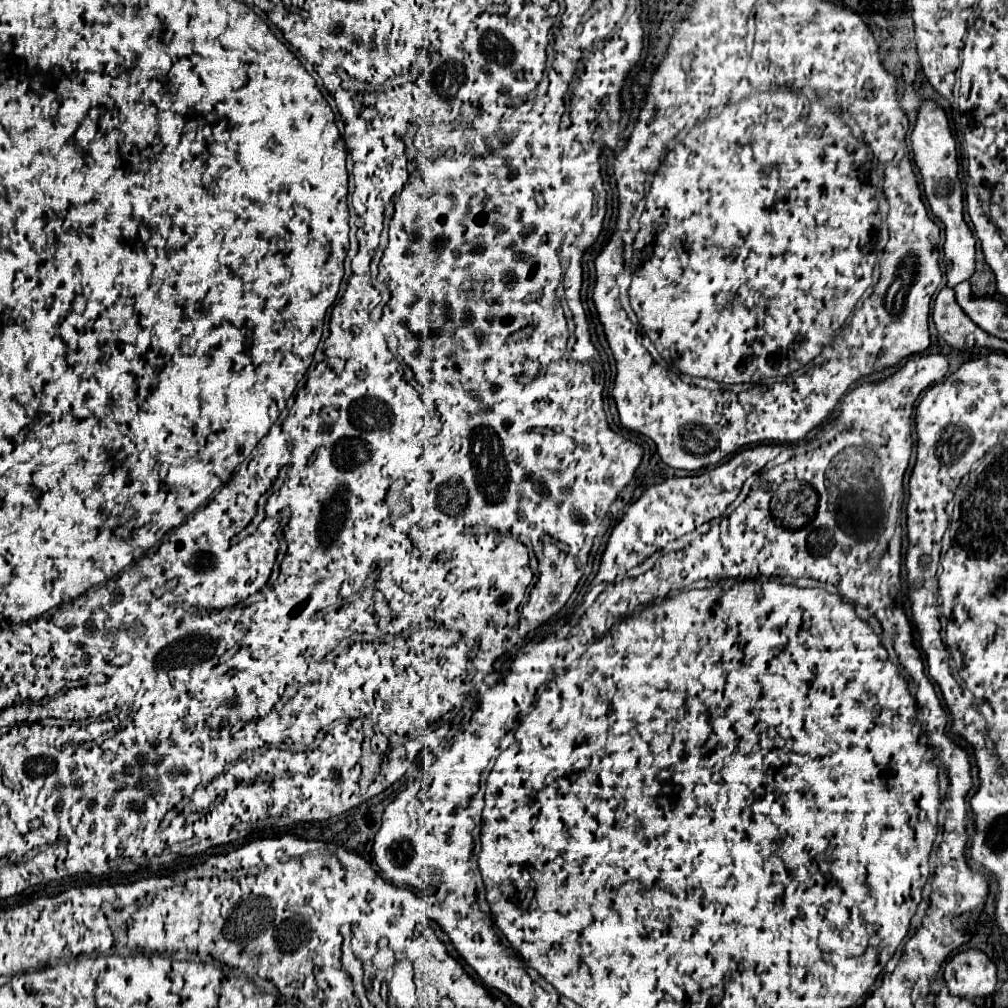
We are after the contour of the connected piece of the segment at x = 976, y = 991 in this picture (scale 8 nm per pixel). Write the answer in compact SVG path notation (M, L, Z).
M967 949L945 965L945 983L959 997L991 997L997 991L997 967L983 951Z

